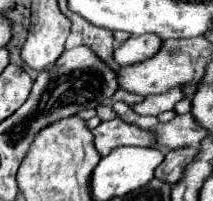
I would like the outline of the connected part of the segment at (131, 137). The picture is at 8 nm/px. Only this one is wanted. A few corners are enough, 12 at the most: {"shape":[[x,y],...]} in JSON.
{"shape":[[115,118],[95,130],[95,148],[155,146],[155,132]]}

